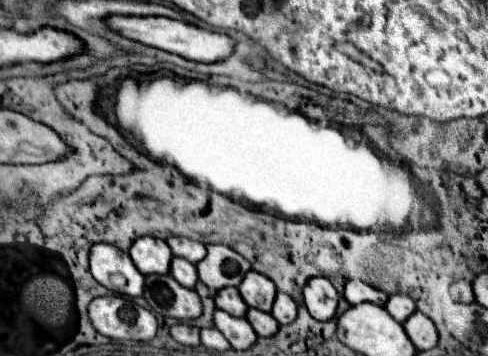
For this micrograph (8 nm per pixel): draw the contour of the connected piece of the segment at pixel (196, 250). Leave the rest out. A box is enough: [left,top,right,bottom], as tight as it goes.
[167,236,205,264]

